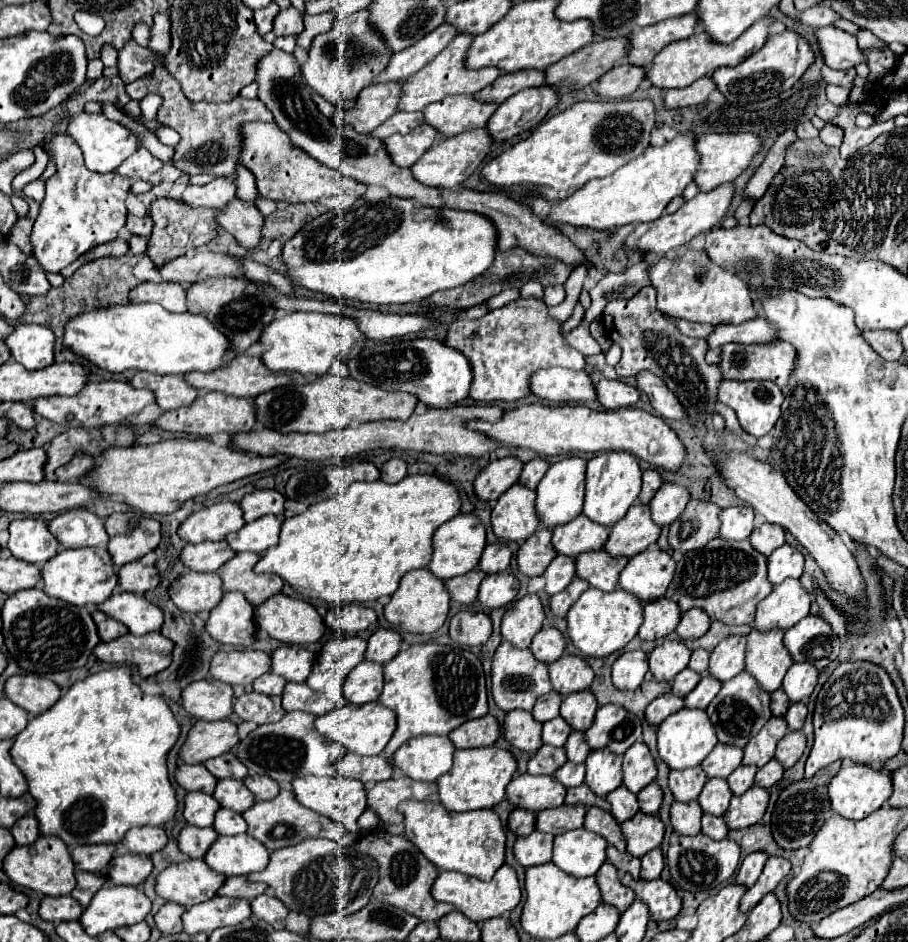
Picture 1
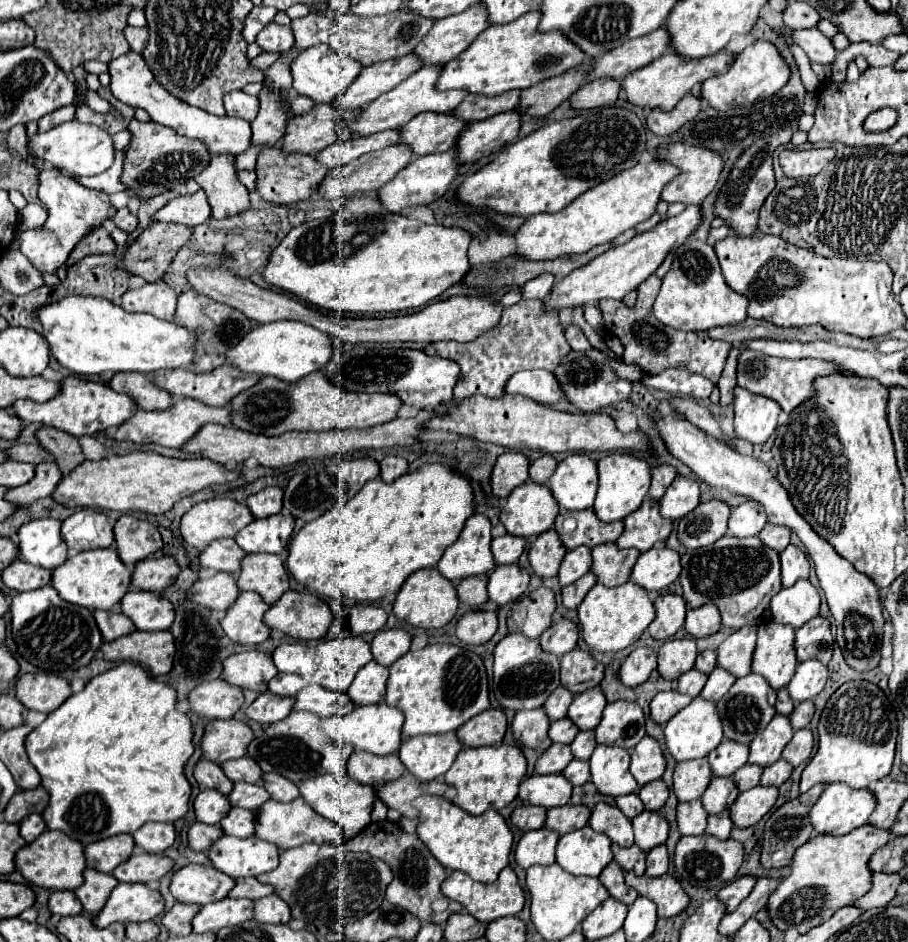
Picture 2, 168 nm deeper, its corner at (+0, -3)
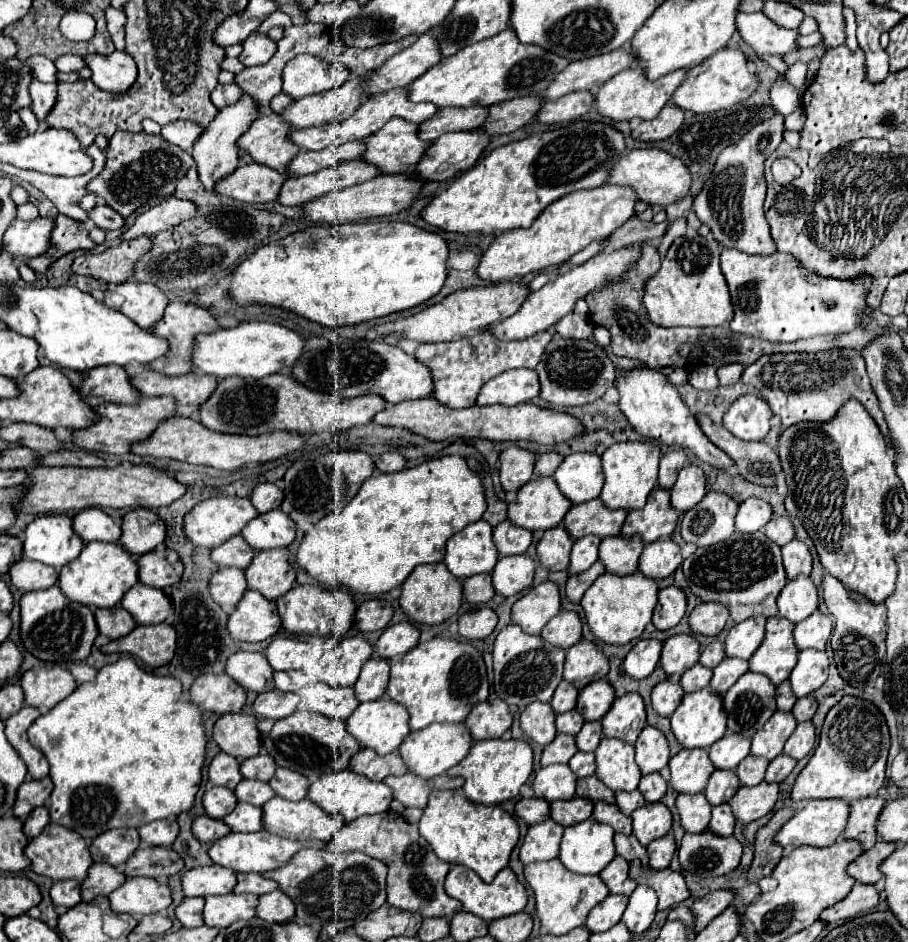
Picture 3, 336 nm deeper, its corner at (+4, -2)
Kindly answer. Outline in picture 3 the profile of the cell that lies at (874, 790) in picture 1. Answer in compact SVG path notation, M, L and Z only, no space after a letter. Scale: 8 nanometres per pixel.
M809 800L805 806L801 806L791 820L775 834L775 842L783 848L797 848L797 846L813 846L813 848L825 848L837 838L841 838L845 824L849 818L849 806L845 800Z

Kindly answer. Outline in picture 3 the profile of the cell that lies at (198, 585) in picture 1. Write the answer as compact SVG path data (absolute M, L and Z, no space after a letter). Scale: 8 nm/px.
M223 568L215 572L209 580L209 592L213 600L225 608L237 606L237 602L243 598L247 590L245 582L245 570L237 568Z

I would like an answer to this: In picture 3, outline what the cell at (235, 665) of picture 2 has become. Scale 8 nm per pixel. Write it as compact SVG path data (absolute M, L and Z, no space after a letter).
M237 652L229 656L225 672L243 688L253 692L273 690L273 668L261 652Z

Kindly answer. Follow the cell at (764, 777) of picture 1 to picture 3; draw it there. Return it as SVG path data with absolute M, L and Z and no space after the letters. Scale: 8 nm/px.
M787 754L777 756L777 758L769 764L767 774L765 774L765 780L767 780L767 782L783 782L783 780L793 772L795 764L797 764L797 760L795 760L795 758L789 758Z

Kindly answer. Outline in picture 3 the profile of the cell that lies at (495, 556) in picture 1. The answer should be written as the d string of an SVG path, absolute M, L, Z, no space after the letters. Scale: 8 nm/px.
M503 520L497 528L493 528L493 540L501 556L523 554L531 546L533 532L521 526L515 526L511 520Z

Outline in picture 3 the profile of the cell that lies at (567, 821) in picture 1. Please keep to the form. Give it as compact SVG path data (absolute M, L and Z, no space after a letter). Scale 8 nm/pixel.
M571 798L571 800L555 800L551 802L551 818L561 826L573 826L581 820L591 818L593 802L587 798Z

